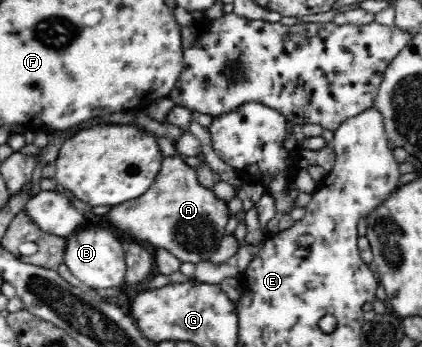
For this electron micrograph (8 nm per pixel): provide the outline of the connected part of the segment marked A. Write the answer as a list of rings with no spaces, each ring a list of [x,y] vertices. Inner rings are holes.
[[[175,155],[174,157],[164,158],[161,170],[151,184],[151,188],[135,201],[125,201],[125,203],[111,207],[110,212],[105,214],[106,218],[101,224],[105,227],[114,229],[120,237],[126,235],[129,241],[141,239],[147,241],[155,247],[171,252],[177,261],[181,263],[199,264],[211,260],[211,255],[219,249],[221,239],[225,235],[225,227],[229,221],[228,203],[215,196],[212,190],[205,189],[197,180],[197,174],[194,169],[188,167],[184,162],[185,157]]]

